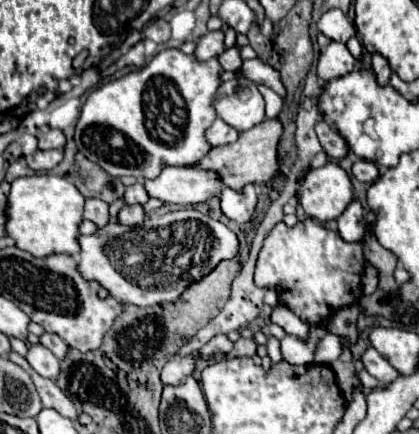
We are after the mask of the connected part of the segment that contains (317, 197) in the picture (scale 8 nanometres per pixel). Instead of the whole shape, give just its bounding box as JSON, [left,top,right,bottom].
[298,164,354,222]

